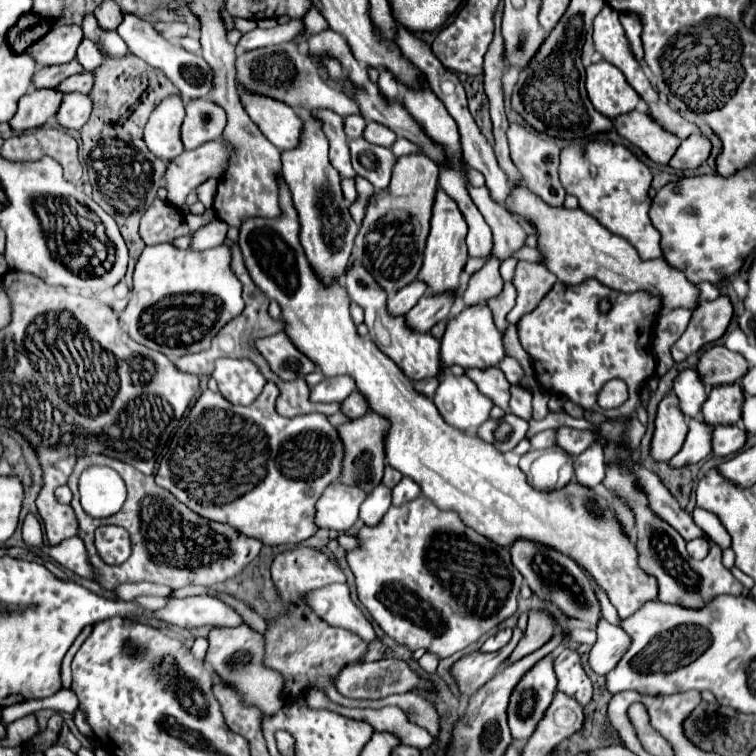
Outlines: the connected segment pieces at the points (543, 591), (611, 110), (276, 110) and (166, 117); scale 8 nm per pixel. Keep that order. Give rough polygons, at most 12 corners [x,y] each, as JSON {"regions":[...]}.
{"regions":[[[531,540],[511,544],[533,594],[597,624],[599,602],[569,556]],[[609,62],[587,68],[591,104],[607,118],[641,100]],[[243,90],[251,120],[279,152],[297,148],[303,120],[291,106]],[[167,96],[145,126],[147,148],[173,160],[183,152],[185,100]]]}

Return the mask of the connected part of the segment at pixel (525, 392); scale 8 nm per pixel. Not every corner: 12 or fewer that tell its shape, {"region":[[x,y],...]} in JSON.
{"region":[[511,386],[509,408],[515,416],[531,418],[531,390]]}

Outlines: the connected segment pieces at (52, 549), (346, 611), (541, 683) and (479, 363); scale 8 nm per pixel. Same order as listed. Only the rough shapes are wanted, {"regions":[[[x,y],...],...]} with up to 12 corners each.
{"regions":[[[67,538],[45,552],[63,568],[95,580],[81,538]],[[347,584],[307,594],[329,624],[377,640],[371,622],[351,600]],[[551,656],[517,684],[509,728],[527,740],[557,690]],[[467,306],[441,338],[443,372],[417,392],[433,396],[453,364],[497,366],[505,358],[491,310]]]}

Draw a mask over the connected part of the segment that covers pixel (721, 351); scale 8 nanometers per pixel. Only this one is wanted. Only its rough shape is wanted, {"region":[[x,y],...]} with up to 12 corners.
{"region":[[725,346],[703,352],[697,370],[707,386],[733,384],[749,370]]}

